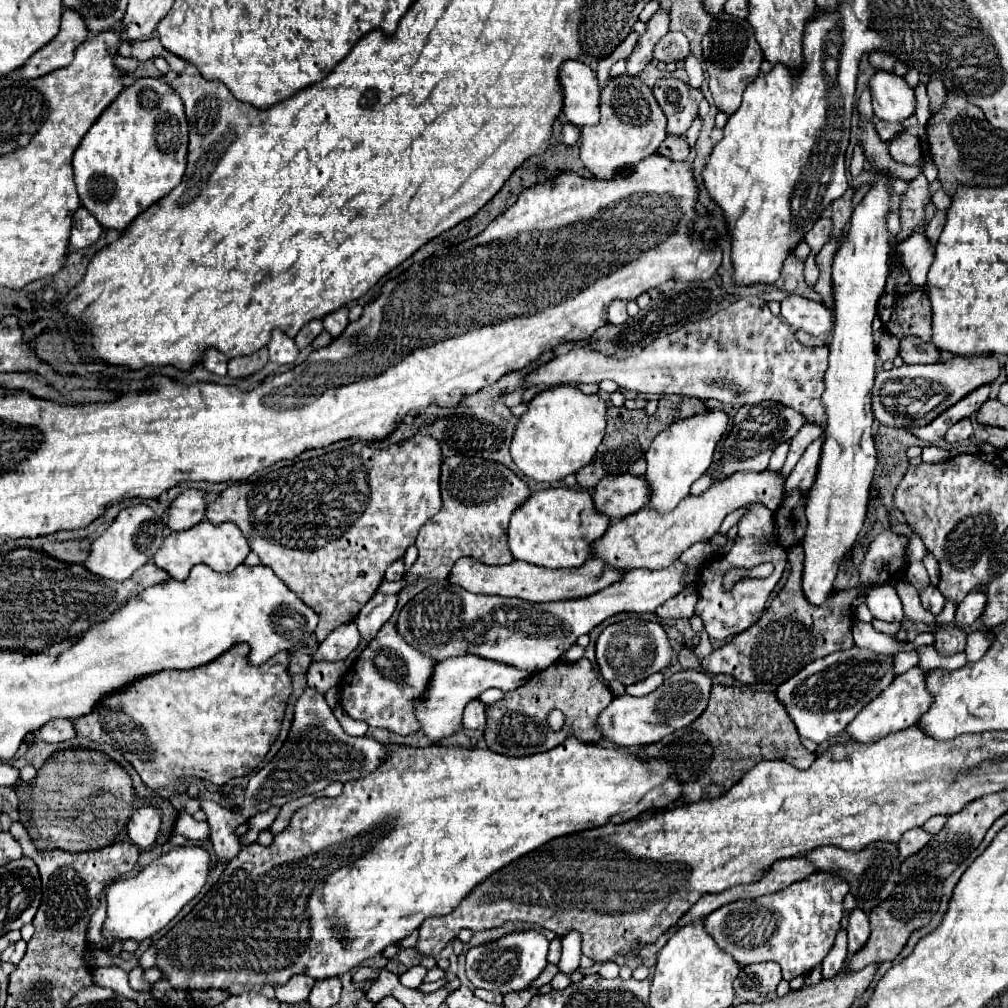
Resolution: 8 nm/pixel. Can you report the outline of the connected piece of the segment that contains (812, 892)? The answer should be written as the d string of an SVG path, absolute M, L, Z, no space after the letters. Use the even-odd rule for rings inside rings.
M819 871L789 885L785 891L757 899L741 899L715 909L705 917L705 929L741 965L775 961L783 969L783 979L791 981L797 975L807 975L829 953L841 927L843 899L847 893L847 881L835 873Z

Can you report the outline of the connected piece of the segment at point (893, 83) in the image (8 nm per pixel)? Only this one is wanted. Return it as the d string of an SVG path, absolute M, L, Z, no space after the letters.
M877 71L871 79L873 113L883 121L905 121L915 113L915 89L889 71Z

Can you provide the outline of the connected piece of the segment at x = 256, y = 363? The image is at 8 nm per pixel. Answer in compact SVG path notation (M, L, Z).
M263 347L263 349L259 349L259 351L253 353L253 355L231 359L231 361L229 361L229 375L231 375L233 379L245 379L245 377L261 371L267 361L269 361L269 357L267 357L267 347Z

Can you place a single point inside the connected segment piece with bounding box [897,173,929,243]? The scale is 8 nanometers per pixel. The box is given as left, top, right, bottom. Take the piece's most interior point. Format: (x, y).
(912, 210)

